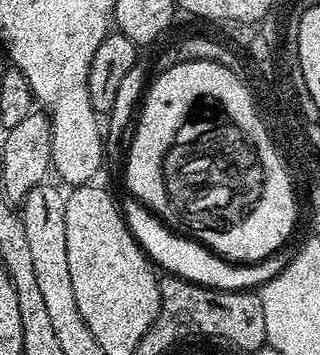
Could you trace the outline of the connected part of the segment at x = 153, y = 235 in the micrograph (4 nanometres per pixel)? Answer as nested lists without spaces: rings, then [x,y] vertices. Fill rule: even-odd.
[[[128,198],[128,201],[123,201],[122,211],[126,226],[132,232],[134,239],[159,269],[162,267],[166,270],[165,273],[173,277],[188,279],[198,286],[213,290],[249,291],[251,288],[261,287],[280,273],[296,257],[300,249],[297,243],[294,245],[293,241],[286,240],[283,241],[281,250],[267,254],[261,262],[235,264],[221,255],[217,255],[209,247],[203,246],[197,239],[192,239],[166,226],[153,211],[147,209],[137,199]]]

